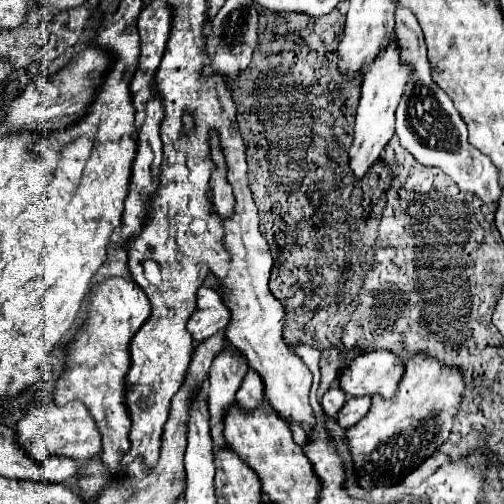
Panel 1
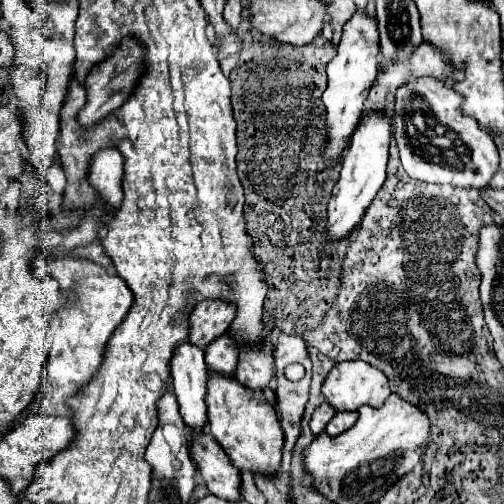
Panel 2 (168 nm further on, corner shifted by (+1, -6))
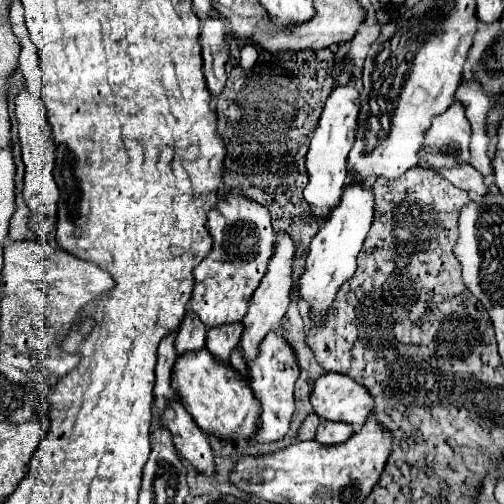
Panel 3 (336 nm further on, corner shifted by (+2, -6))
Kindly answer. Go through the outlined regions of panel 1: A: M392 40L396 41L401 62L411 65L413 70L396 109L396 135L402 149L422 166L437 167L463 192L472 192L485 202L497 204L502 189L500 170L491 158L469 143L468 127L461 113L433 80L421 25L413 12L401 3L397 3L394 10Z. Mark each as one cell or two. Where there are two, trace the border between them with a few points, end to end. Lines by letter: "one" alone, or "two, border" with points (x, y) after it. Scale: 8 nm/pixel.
A: one

